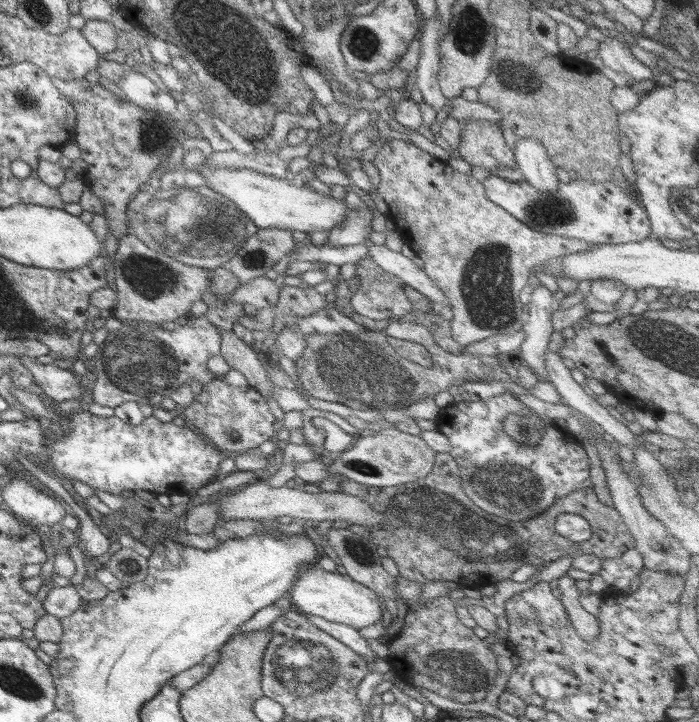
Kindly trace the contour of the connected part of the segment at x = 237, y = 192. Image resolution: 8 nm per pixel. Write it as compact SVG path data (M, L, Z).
M206 168L200 173L206 187L228 199L239 212L244 213L258 229L279 228L300 230L313 233L329 231L347 217L346 200L337 200L316 192L310 186L301 186L293 178L278 179L260 174L256 170L224 170L224 168Z

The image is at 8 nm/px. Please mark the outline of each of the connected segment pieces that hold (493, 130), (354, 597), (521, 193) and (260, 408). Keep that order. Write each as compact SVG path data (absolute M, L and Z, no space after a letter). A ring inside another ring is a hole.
M462 121L464 131L458 152L468 164L484 169L516 169L513 150L505 142L502 130L489 121Z
M314 565L296 575L290 590L290 602L298 612L319 617L334 624L342 624L358 630L376 626L382 618L382 608L374 591L352 580L348 575L328 572Z
M492 175L488 176L483 184L485 197L489 202L509 212L526 226L544 234L596 245L640 242L651 234L651 222L637 196L610 182L559 182L559 190L547 194L541 194L525 181L511 182Z
M216 378L208 384L204 384L202 391L194 397L194 401L186 409L181 409L179 412L184 420L191 424L192 428L200 430L206 436L206 440L219 450L240 452L240 455L246 453L247 450L252 450L252 448L258 448L263 442L270 440L274 434L272 426L277 421L271 413L265 398L255 388L250 385L244 385L243 387L228 385L222 379Z

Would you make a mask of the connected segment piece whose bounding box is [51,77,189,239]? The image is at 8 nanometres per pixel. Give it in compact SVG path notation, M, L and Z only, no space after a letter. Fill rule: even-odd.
M51 77L54 86L71 102L76 114L75 142L80 147L80 158L88 165L84 173L88 189L102 201L109 233L122 238L129 232L126 209L137 196L138 189L152 183L156 168L168 156L175 142L184 143L189 114L179 114L174 120L164 114L152 114L141 106L120 98L113 89L85 78L63 81Z

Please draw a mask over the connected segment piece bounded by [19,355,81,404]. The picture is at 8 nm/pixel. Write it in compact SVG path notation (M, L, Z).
M19 356L20 362L30 370L34 382L46 394L60 404L70 400L81 400L79 380L72 369L60 369L58 366L42 364L31 356Z

